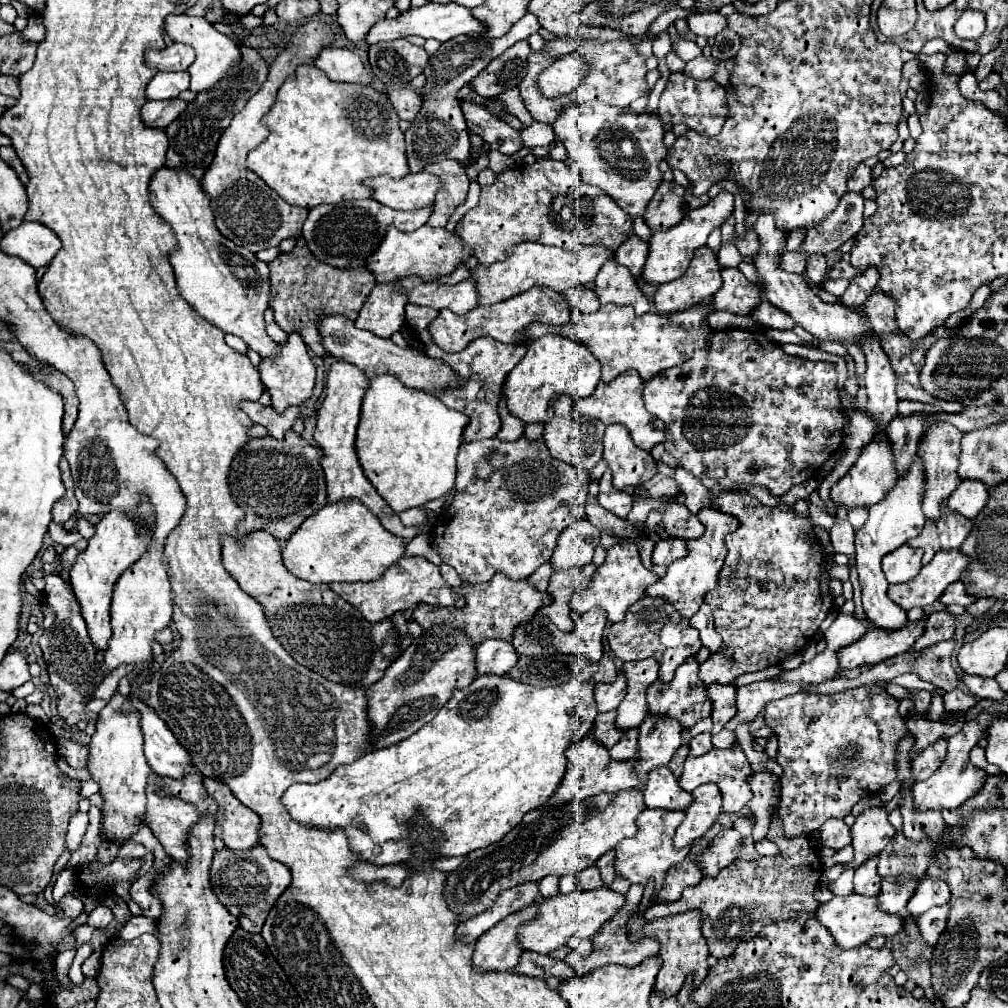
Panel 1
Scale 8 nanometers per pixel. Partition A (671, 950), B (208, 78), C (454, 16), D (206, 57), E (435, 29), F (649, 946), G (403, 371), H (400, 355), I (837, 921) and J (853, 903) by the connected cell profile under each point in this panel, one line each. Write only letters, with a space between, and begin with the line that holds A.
A
B D
C E
F
G H
I J

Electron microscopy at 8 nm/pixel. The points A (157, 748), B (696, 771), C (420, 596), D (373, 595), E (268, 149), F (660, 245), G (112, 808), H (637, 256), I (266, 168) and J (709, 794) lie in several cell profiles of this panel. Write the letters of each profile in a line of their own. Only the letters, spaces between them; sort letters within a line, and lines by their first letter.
A
B
C D
E I
F
G
H
J

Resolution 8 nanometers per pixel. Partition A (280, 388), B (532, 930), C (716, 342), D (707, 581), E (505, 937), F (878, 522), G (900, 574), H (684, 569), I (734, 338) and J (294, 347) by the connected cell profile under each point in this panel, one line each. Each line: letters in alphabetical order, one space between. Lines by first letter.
A J
B
C I
D H
E
F
G

